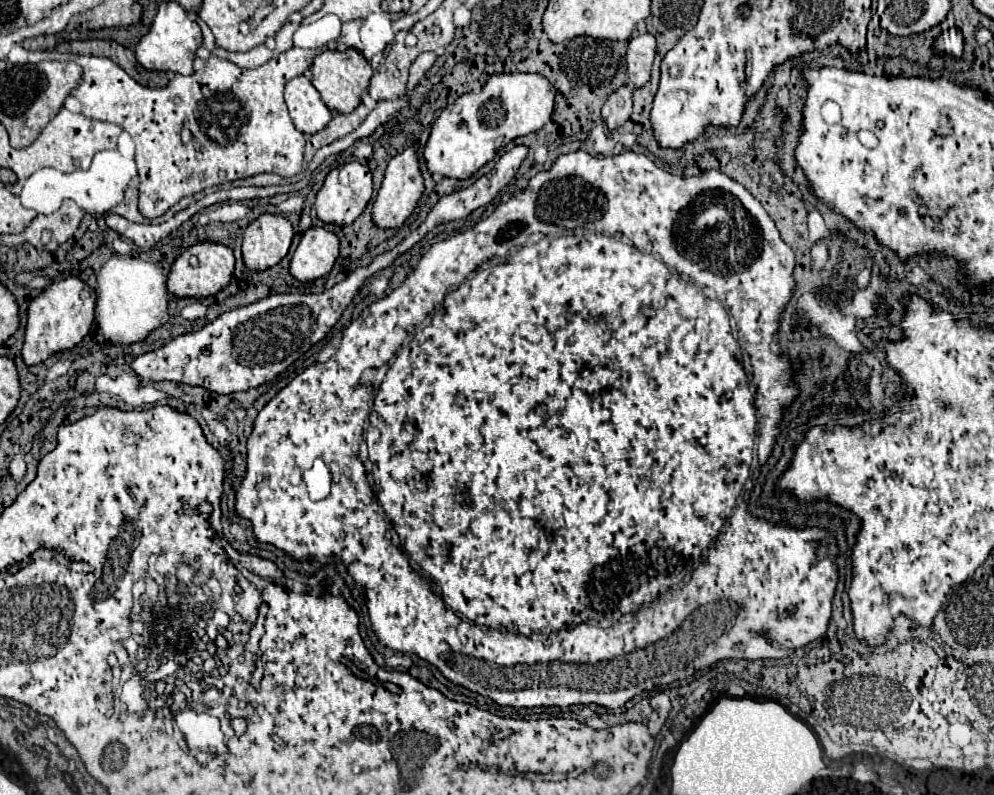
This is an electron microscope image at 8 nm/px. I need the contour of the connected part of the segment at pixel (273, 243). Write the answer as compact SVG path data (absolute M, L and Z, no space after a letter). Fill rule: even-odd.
M263 214L243 232L243 262L249 270L263 272L279 264L291 246L293 226L281 214Z

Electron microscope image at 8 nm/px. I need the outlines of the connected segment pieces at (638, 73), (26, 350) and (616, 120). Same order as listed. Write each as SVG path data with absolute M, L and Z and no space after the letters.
M639 34L629 40L627 72L635 88L647 86L651 78L653 58L655 58L655 36L653 34Z
M69 276L61 282L51 284L37 298L33 298L27 306L25 342L21 348L23 362L27 366L35 366L35 364L45 362L55 352L77 346L87 336L93 324L95 300L97 300L97 294L93 294L93 290L75 276Z
M623 86L609 96L609 100L603 106L601 118L603 118L605 126L611 132L615 132L629 120L629 116L631 116L631 90L627 86Z

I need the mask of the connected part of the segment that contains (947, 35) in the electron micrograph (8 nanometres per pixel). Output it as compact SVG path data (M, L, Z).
M947 28L945 32L941 32L935 42L933 42L933 50L945 56L953 56L953 58L961 58L963 56L963 36L959 28Z

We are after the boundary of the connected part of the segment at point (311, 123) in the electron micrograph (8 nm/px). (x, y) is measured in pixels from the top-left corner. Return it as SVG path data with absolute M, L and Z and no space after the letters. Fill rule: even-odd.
M297 76L287 82L285 102L295 128L303 134L317 134L331 122L331 110L305 76Z

